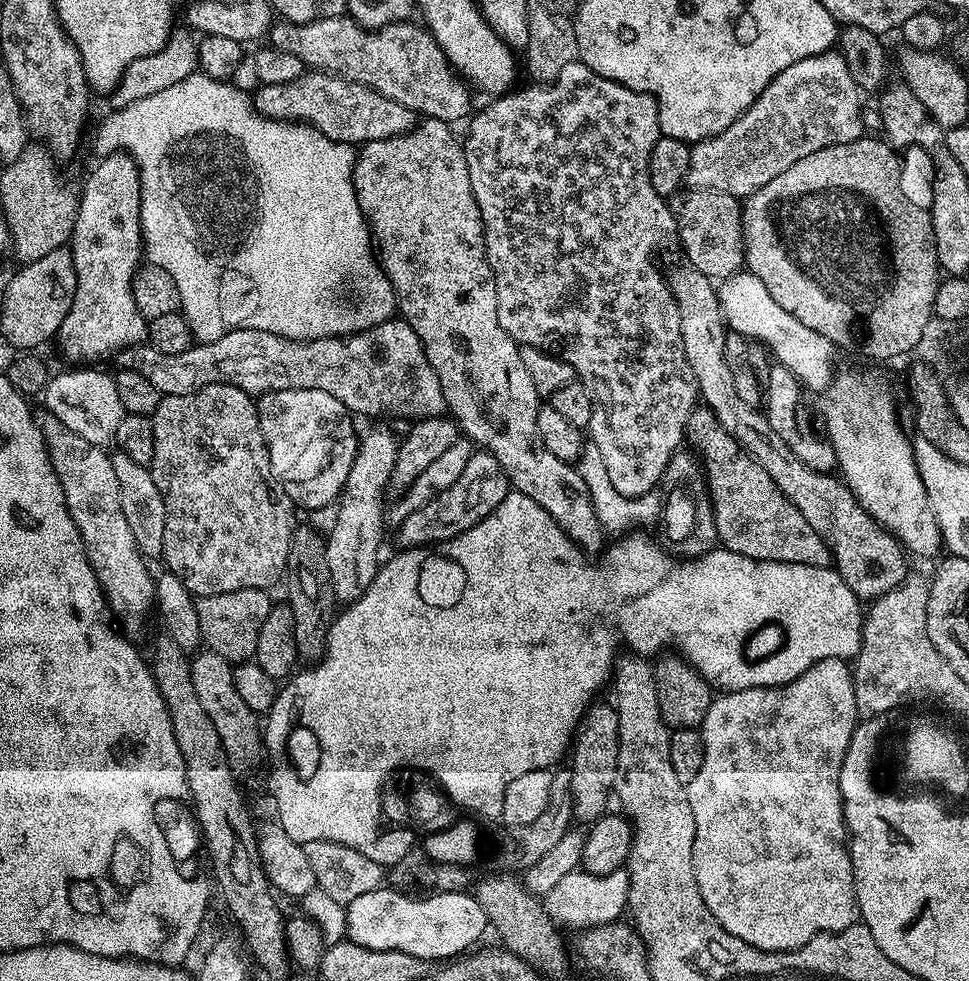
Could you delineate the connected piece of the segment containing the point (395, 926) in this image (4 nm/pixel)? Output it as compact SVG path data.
M381 886L346 905L346 926L347 939L358 946L414 954L429 962L444 962L476 946L471 944L478 943L484 931L489 931L490 921L475 895L464 890L416 895Z

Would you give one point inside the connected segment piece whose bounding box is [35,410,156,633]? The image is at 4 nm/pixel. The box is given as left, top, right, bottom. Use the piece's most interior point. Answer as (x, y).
(86, 474)

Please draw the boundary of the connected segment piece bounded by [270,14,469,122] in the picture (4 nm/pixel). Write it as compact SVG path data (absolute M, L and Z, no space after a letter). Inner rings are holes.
M347 14L334 18L322 18L309 24L276 22L270 29L270 44L271 47L281 52L289 52L297 56L309 69L353 80L356 84L365 84L366 87L406 106L421 117L449 122L457 122L456 120L460 119L463 121L469 115L467 94L460 89L459 82L452 77L454 72L450 67L449 60L444 57L444 52L431 32L419 23L416 23L417 25L412 23L387 24L385 28L369 30L360 27Z

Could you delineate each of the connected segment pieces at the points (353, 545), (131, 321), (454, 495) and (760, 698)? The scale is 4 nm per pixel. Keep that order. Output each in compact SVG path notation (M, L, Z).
M372 428L365 436L363 433L359 437L356 457L336 504L338 522L334 522L334 530L330 530L326 538L326 562L330 566L337 601L357 600L376 576L382 560L380 543L384 540L386 529L384 491L389 491L392 482L397 447L397 437L392 437L388 428Z
M111 152L97 161L84 189L79 189L70 241L76 289L70 314L62 318L58 333L60 346L70 358L112 358L122 349L141 343L146 336L146 321L132 293L132 280L144 252L144 236L140 232L140 171L126 152Z
M473 451L470 462L466 462L466 470L458 477L458 482L446 490L435 493L426 506L414 510L395 529L396 540L401 549L423 548L433 544L441 544L443 540L454 538L470 526L482 522L492 511L508 497L510 485L508 475L502 470L499 462L489 452Z
M823 660L789 684L783 684L777 688L725 691L720 695L713 699L702 725L704 737L702 770L698 770L698 774L686 786L690 810L694 814L692 865L694 878L698 882L698 890L702 894L702 902L706 902L712 917L726 931L734 934L734 938L740 938L742 942L763 952L789 952L810 942L822 932L846 930L858 920L852 860L848 856L846 847L844 803L840 797L842 762L846 758L852 736L858 727L856 682L853 669L842 660Z

